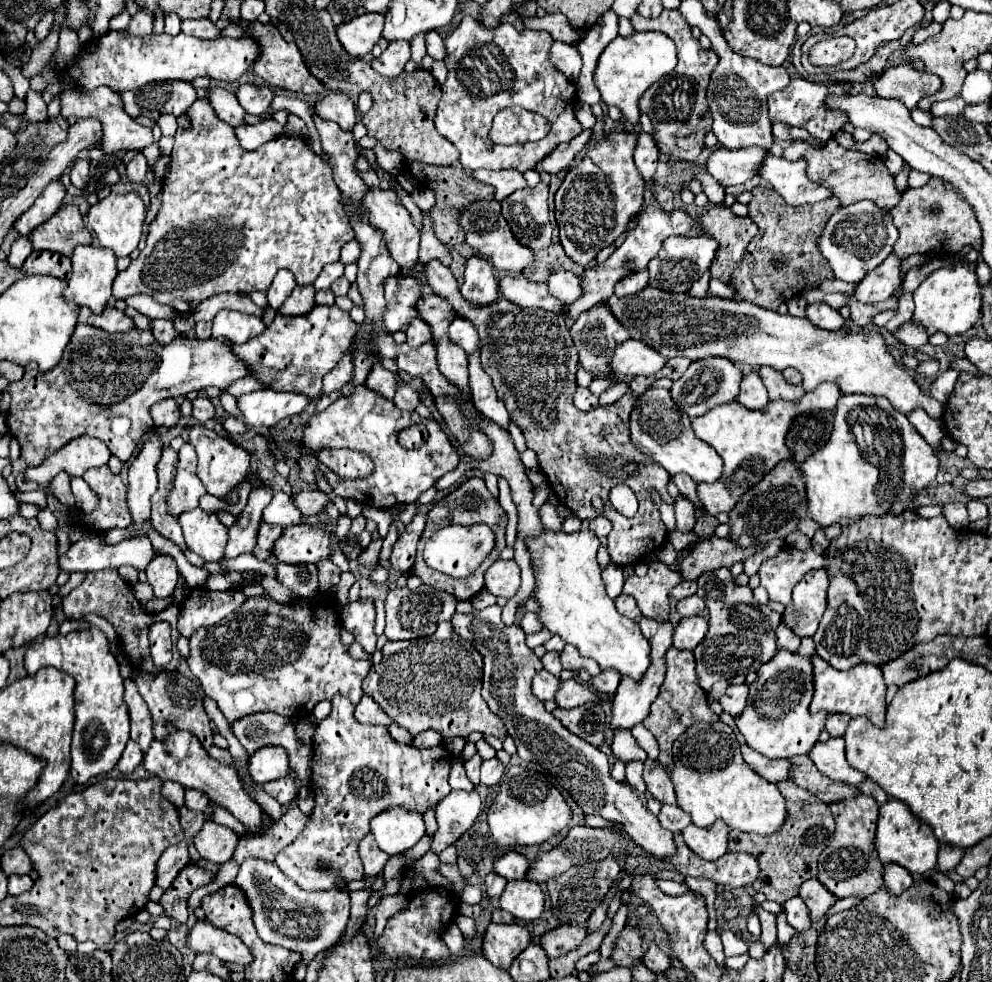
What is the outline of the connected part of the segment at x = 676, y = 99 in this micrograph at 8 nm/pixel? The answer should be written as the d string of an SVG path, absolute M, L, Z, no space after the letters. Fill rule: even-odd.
M664 10L658 18L644 18L640 14L634 14L632 26L636 32L648 32L648 30L664 32L678 46L676 68L668 76L654 82L644 92L644 96L638 102L638 108L640 112L650 116L656 130L660 152L690 162L698 158L698 154L702 152L704 136L712 128L712 116L708 112L708 102L706 102L706 88L708 88L708 76L716 66L716 54L712 50L700 48L700 42L692 36L690 24L678 10Z

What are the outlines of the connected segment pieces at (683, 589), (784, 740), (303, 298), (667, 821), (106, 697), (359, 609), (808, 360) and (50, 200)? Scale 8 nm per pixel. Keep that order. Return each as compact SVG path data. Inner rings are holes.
M680 582L676 588L672 588L672 592L670 592L670 596L672 598L676 598L676 600L682 600L682 598L686 598L686 596L692 596L692 594L696 594L696 582Z
M778 650L778 654L758 670L758 680L750 684L746 710L734 718L738 730L746 738L746 744L768 758L792 758L798 754L808 754L808 748L818 742L818 734L824 730L824 720L828 716L826 712L808 712L812 692L810 658L802 658L788 650Z
M296 286L294 292L286 298L286 302L280 306L280 314L296 316L296 314L306 314L314 308L314 286Z
M662 804L658 820L670 832L682 832L690 824L690 816L684 810L680 810L678 806L670 806L670 804Z
M100 628L76 630L66 636L40 636L36 638L26 654L24 668L28 674L36 674L42 666L54 666L76 680L76 724L72 732L72 770L70 776L84 784L86 780L98 776L100 772L110 772L130 738L128 706L124 702L124 686L120 676L120 666L110 650L108 638Z
M354 600L344 606L342 626L354 634L356 642L362 644L362 648L372 654L376 650L376 634L374 634L374 600Z
M646 286L642 292L634 296L610 296L602 304L610 308L614 318L632 334L634 340L640 340L660 352L666 358L674 356L688 356L692 362L702 360L708 356L722 356L734 364L750 364L750 366L770 366L778 372L786 368L796 368L804 376L804 390L816 388L820 382L836 382L842 390L842 394L872 394L872 396L884 396L890 400L890 404L898 410L908 414L914 408L924 408L926 414L934 420L940 418L940 412L944 412L944 406L936 402L930 396L924 396L914 378L904 370L888 352L884 338L880 332L872 330L860 330L850 332L848 336L842 336L842 332L824 332L816 328L806 318L794 318L790 314L778 314L774 310L764 310L756 304L744 302L744 300L728 300L728 298L716 298L716 296L704 296L694 298L690 294L674 294L666 290L658 290L652 286Z
M60 180L48 184L44 188L42 196L14 222L14 228L22 236L28 236L34 228L44 224L48 218L52 218L60 210L60 204L64 202L64 196L66 196L66 188Z

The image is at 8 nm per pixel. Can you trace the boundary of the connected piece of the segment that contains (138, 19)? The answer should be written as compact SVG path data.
M140 10L136 16L132 16L130 26L128 26L128 34L132 36L150 36L154 28L154 16L148 10Z

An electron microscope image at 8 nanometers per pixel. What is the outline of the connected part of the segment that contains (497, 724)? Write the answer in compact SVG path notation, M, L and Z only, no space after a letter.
M442 622L432 636L386 642L384 658L364 678L364 692L372 696L392 722L406 728L412 736L422 730L436 730L444 738L468 736L472 732L492 734L498 740L506 738L502 720L488 712L488 706L480 698L482 660L468 640L460 640L452 632L450 622Z

